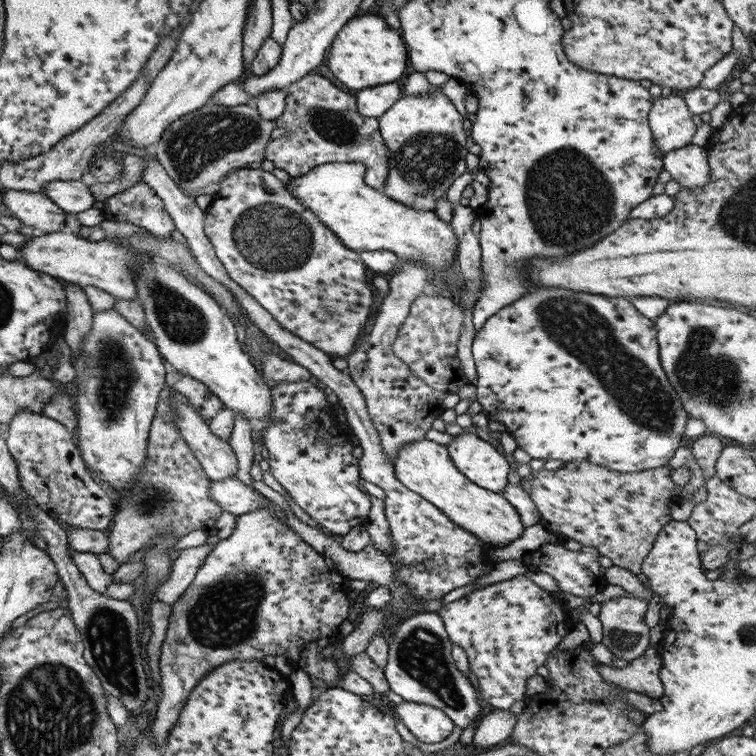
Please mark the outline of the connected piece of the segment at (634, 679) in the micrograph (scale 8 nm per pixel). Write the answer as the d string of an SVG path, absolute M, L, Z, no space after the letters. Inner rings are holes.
M648 646L641 656L630 660L628 665L622 668L613 669L600 664L599 676L605 682L611 682L622 689L659 699L663 694L663 687L658 678L661 664L659 651L659 647Z

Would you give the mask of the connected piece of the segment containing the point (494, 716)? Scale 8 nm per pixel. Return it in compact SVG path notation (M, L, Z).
M494 709L481 719L472 736L472 749L486 750L509 741L516 714L508 710Z

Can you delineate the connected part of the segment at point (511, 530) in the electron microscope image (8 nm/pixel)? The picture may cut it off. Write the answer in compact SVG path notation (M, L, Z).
M423 439L400 446L396 452L397 458L392 466L396 479L436 506L461 530L481 540L486 547L507 546L521 536L525 527L515 508L500 493L489 492L461 475L449 461L446 446Z

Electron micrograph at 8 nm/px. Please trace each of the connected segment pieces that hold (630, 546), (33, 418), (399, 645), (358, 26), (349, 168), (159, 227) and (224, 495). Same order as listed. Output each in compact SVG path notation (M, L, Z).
M570 461L557 470L538 470L530 484L530 499L540 514L540 522L555 538L571 539L581 546L593 547L601 556L609 558L612 564L637 575L645 555L652 547L657 534L671 517L669 507L678 487L670 481L668 464L642 472L621 473L611 471L588 461Z
M19 411L8 426L4 444L17 464L20 487L30 500L65 526L97 531L109 528L116 511L115 497L89 477L70 433L57 421L27 411Z
M436 611L419 612L402 620L387 635L387 662L383 675L388 690L404 701L428 704L442 710L455 726L465 728L480 711L473 684L453 662L452 645Z
M358 13L336 32L327 50L331 74L352 91L395 82L407 68L407 53L399 30L391 28L382 17Z
M337 162L320 164L310 168L304 175L292 177L285 185L291 196L310 210L340 241L345 248L355 252L391 251L399 261L421 263L435 270L435 276L446 276L445 270L453 262L457 252L457 239L448 222L440 219L433 210L417 210L407 204L391 200L377 189L364 183L364 166L360 162Z
M137 181L123 192L103 199L98 208L105 220L127 222L152 235L169 237L174 230L173 221L165 212L162 200L143 181Z
M227 477L223 480L210 481L208 486L210 496L219 505L222 512L228 512L239 516L245 513L256 511L263 507L271 511L282 523L284 522L284 512L276 504L267 500L255 489L245 486L235 477Z

